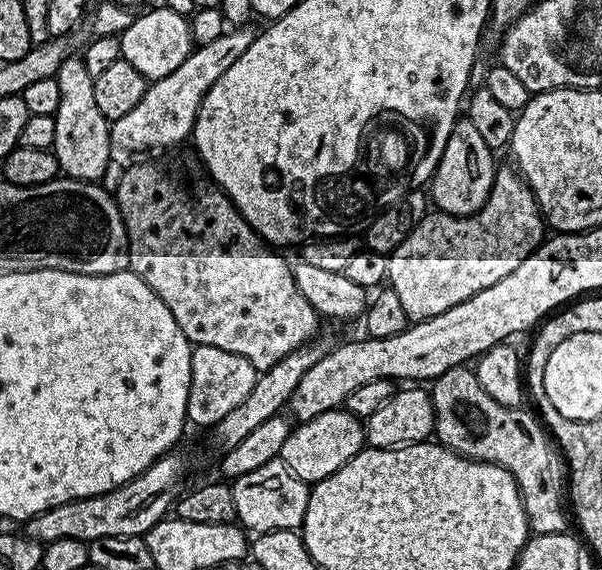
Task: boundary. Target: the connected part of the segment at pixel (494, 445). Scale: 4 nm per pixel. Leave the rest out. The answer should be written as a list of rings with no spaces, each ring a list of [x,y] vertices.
[[[466,365],[448,369],[448,373],[433,380],[429,393],[434,403],[437,442],[465,459],[481,459],[483,463],[503,467],[516,481],[531,532],[534,535],[563,534],[567,530],[566,519],[568,523],[568,483],[556,475],[556,447],[545,426],[526,409],[505,407],[492,401],[478,384],[477,374]]]

